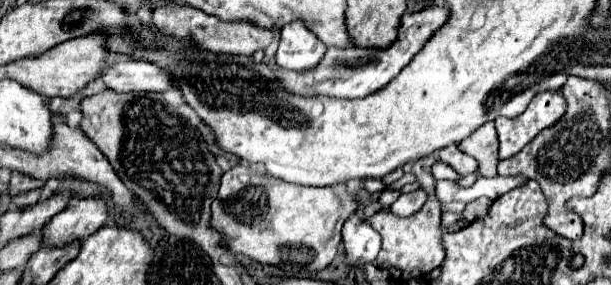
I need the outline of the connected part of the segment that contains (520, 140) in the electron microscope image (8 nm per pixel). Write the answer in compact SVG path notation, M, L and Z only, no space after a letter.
M541 91L537 93L527 111L515 119L499 117L495 121L497 139L499 139L499 159L509 159L517 155L527 143L531 143L543 129L553 127L567 109L567 101L557 91Z

